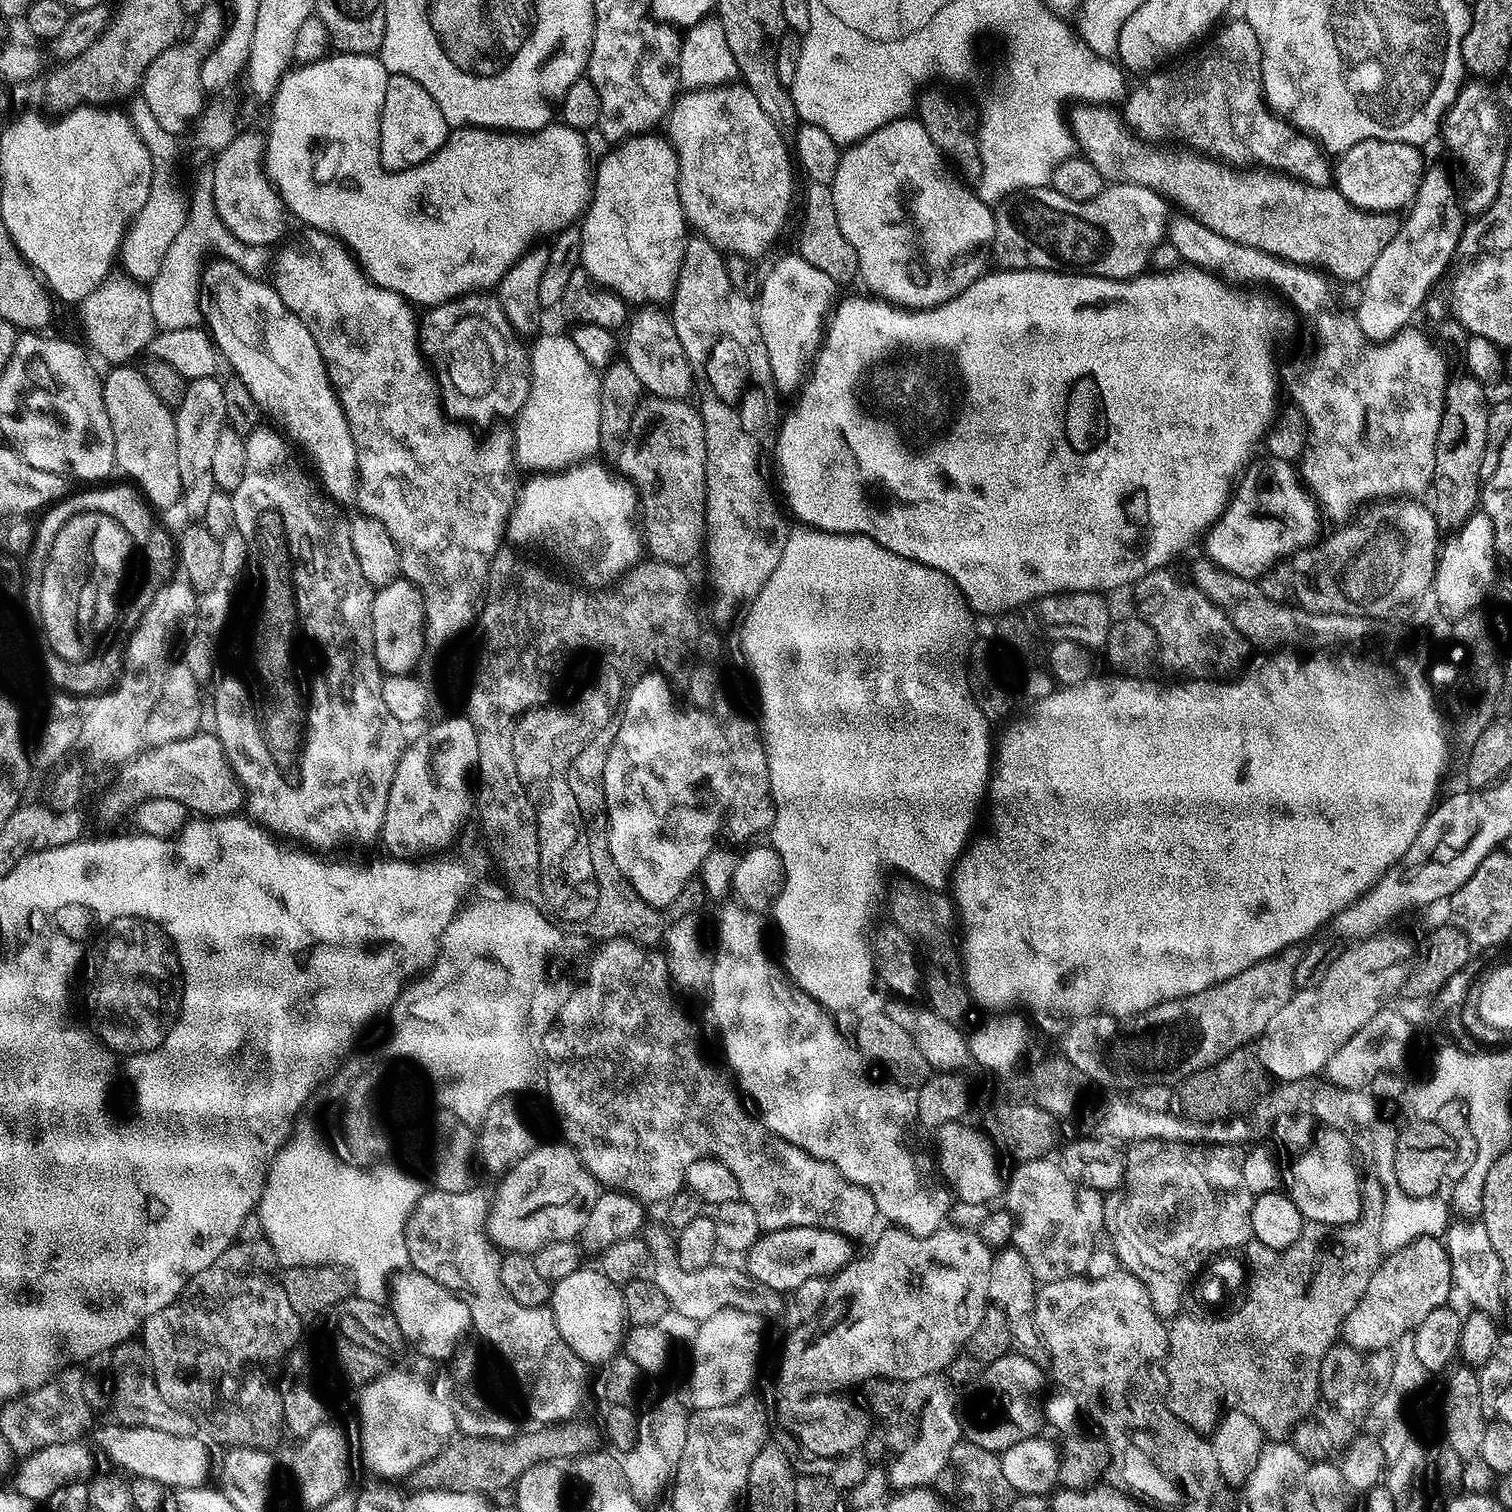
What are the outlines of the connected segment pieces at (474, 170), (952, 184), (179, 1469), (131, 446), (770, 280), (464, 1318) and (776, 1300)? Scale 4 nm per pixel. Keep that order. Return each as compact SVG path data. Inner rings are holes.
M342 52L339 54L329 55L327 58L314 62L313 64L302 64L293 67L291 70L284 73L284 79L280 81L276 95L272 97L270 101L270 107L272 107L272 121L268 124L268 130L266 129L266 143L264 145L264 171L267 173L271 187L277 189L281 198L284 200L284 204L289 213L293 217L296 216L304 224L309 224L309 229L326 232L330 236L335 236L349 252L356 258L357 264L360 265L365 276L372 281L373 284L377 284L379 288L385 288L391 292L398 293L399 296L403 296L405 300L411 302L413 305L419 306L435 306L437 304L445 304L447 300L456 300L460 296L466 296L469 294L480 294L485 290L492 290L499 285L500 280L506 274L506 270L510 270L510 266L514 266L514 262L518 262L518 258L523 256L529 248L533 247L543 236L547 238L555 237L557 232L563 232L566 228L571 228L583 217L588 202L590 199L590 164L588 168L588 144L586 141L585 133L574 130L570 126L566 126L562 122L553 122L547 124L544 128L540 128L536 132L506 132L503 130L493 130L491 128L470 128L462 127L448 133L448 140L442 147L429 157L428 160L422 161L420 164L414 165L410 169L404 169L401 172L386 172L379 162L379 146L377 140L379 138L379 126L380 115L382 114L382 102L383 91L386 90L386 84L390 73L387 68L384 67L384 63L380 60L379 55L373 54L370 56L355 56L349 52Z
M905 118L895 120L878 130L874 130L865 140L857 140L855 144L843 149L840 161L837 164L837 173L834 174L830 185L834 194L834 210L838 214L838 226L842 226L842 234L846 234L846 242L854 246L858 254L858 266L860 267L859 279L869 288L873 297L895 305L903 310L923 310L925 308L937 308L939 304L950 302L962 290L966 290L976 280L980 279L980 251L987 249L992 240L994 232L994 220L992 208L981 200L975 191L972 192L954 175L953 169L946 163L946 157L940 151L940 145L934 143L930 138L928 129L924 127L919 119Z
M140 1425L106 1426L96 1434L96 1440L105 1454L133 1477L150 1478L170 1490L203 1487L209 1480L209 1445L197 1435L176 1436L153 1427Z
M116 366L109 376L103 377L106 414L110 414L110 426L116 443L116 468L124 471L129 481L142 493L153 509L176 508L180 503L180 479L178 478L178 450L176 449L176 418L173 409L166 407L162 398L150 390L150 382L138 367Z
M799 254L782 257L765 276L763 273L762 283L758 288L760 304L758 300L756 320L762 330L762 342L766 342L766 354L770 354L770 370L774 374L777 393L784 394L790 391L792 384L800 386L805 383L810 365L824 339L826 321L837 299L836 292L838 292L838 285L828 275L822 274L822 270L810 266L810 262L806 262Z
M412 1268L395 1273L389 1279L388 1306L405 1343L413 1347L415 1355L435 1362L449 1361L472 1328L470 1310L460 1295L446 1290L446 1286L438 1286L434 1278L426 1278L426 1274Z
M645 1223L642 1239L648 1248L650 1279L658 1286L658 1290L662 1290L662 1294L666 1294L669 1309L692 1320L691 1322L705 1320L710 1318L710 1314L718 1314L718 1310L727 1308L746 1310L765 1318L771 1317L770 1315L779 1317L786 1307L785 1297L781 1293L770 1290L770 1286L762 1286L762 1282L755 1280L743 1267L727 1268L724 1264L713 1262L702 1270L682 1270L676 1257L673 1233L667 1231L663 1223Z

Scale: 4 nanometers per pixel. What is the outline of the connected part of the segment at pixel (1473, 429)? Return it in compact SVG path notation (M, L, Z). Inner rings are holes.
M1473 376L1451 377L1444 395L1442 420L1435 435L1434 474L1430 485L1430 507L1435 529L1443 534L1459 531L1479 505L1482 453L1486 444L1488 406L1484 404L1485 387Z

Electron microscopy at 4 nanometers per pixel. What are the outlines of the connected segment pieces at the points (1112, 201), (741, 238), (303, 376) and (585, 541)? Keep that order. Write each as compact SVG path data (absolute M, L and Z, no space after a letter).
M1112 182L1108 186L1112 192L1107 192L1103 188L1093 200L1078 200L1078 212L1084 216L1090 216L1094 222L1106 224L1106 230L1110 230L1112 238L1118 238L1116 240L1118 262L1110 262L1108 268L1106 268L1106 264L1104 264L1104 268L1098 268L1098 276L1114 280L1117 277L1127 277L1129 273L1143 273L1149 267L1149 265L1147 266L1148 251L1159 240L1165 239L1166 219L1169 217L1170 208L1164 197L1152 192L1146 186L1138 186L1131 182L1125 182L1125 184Z
M740 82L720 83L716 87L688 90L677 95L666 117L667 124L666 139L672 145L673 151L676 152L677 193L680 195L680 206L684 212L685 221L690 225L691 231L693 228L696 231L693 233L699 234L703 239L711 242L715 248L720 249L721 253L745 256L746 259L753 262L759 261L759 256L775 242L776 235L783 228L784 219L788 216L788 203L792 200L792 168L788 162L788 156L790 160L789 149L787 152L784 146L785 137L774 126L774 122L770 122L770 118L766 118L762 106L758 106L758 98L754 98L751 90Z
M209 263L203 269L200 290L203 323L217 353L228 359L236 371L235 379L250 390L250 398L254 398L261 413L277 420L289 441L304 447L305 454L316 463L315 475L324 491L337 504L351 505L356 484L356 447L308 327L288 309L285 297L271 283L263 284L256 280L260 278L245 274L232 263L217 263Z
M581 462L557 474L533 477L528 485L519 489L516 507L508 518L506 536L509 541L528 546L534 540L545 540L561 548L574 544L584 550L602 554L607 565L618 567L628 564L632 552L640 552L642 538L634 525L634 489L624 478L612 480L610 473L596 462Z

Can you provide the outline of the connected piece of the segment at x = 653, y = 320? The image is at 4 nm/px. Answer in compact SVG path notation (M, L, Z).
M644 306L631 315L624 332L626 340L622 342L624 362L637 375L649 395L662 399L685 399L694 388L692 368L682 350L671 317L662 311L656 306Z

